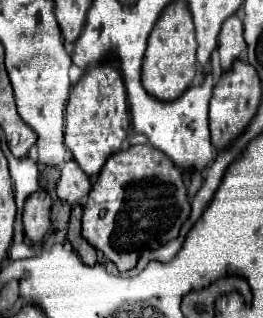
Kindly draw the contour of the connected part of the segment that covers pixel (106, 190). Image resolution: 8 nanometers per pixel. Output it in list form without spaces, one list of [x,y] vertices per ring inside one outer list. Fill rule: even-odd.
[[[134,145],[114,153],[102,167],[84,205],[82,237],[124,273],[136,267],[140,253],[146,247],[176,239],[188,217],[190,201],[182,171],[152,145]],[[132,181],[134,185],[140,185],[134,187],[134,207],[124,207],[126,189]]]

